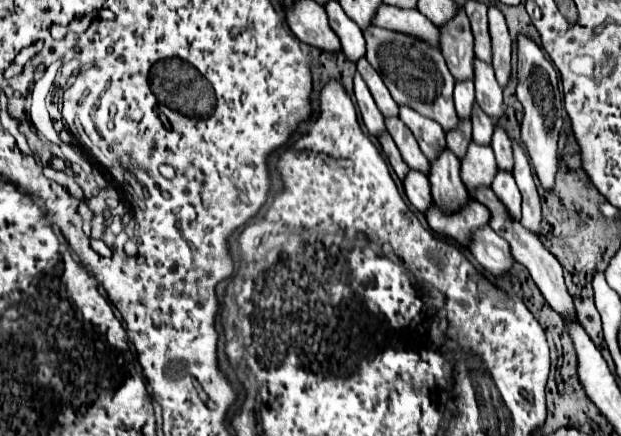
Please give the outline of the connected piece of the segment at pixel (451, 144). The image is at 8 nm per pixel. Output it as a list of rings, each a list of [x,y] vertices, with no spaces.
[[[459,121],[459,127],[455,131],[447,133],[447,147],[461,159],[461,155],[465,155],[465,147],[469,147],[469,143],[473,141],[471,137],[471,123],[469,121]]]

